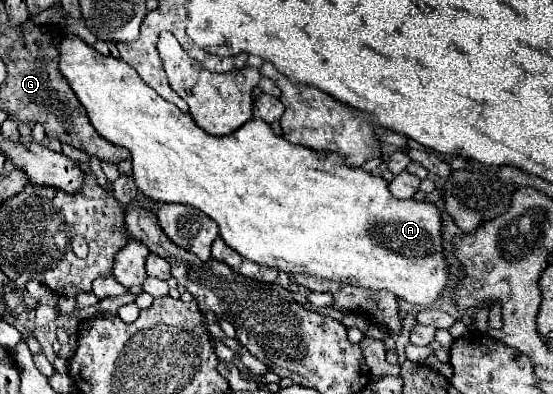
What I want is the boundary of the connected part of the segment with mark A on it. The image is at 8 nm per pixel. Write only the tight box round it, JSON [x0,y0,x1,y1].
[60,35,450,307]

